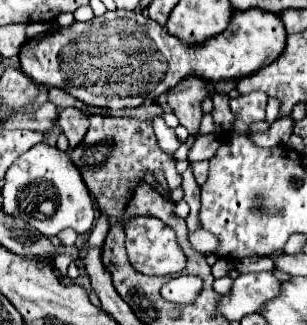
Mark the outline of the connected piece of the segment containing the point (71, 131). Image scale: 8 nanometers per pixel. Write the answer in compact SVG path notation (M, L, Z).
M65 108L59 112L59 120L57 124L61 126L63 134L69 140L69 148L75 148L75 144L79 144L89 128L89 118L77 110L77 108Z

